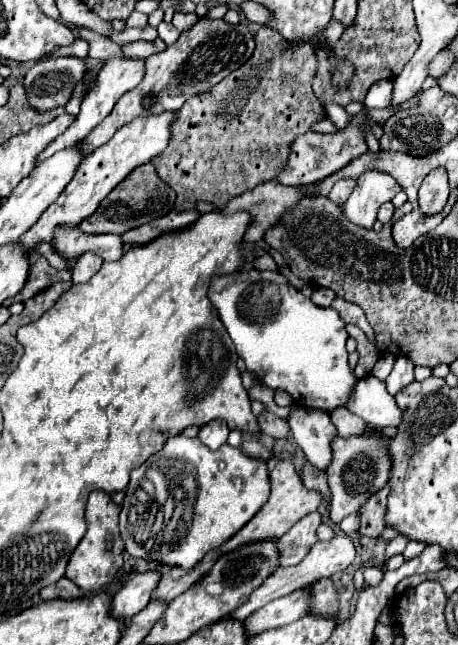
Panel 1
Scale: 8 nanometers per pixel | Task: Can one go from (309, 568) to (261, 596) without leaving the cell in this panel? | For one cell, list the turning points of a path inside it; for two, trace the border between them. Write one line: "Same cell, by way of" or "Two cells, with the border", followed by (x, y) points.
Same cell, by way of (284, 580)

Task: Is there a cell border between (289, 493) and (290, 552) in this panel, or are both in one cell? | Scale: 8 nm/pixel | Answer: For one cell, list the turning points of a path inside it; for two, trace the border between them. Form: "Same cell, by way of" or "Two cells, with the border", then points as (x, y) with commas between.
Two cells, with the border (279, 538), (282, 538), (282, 535), (287, 533), (300, 519), (317, 511)

